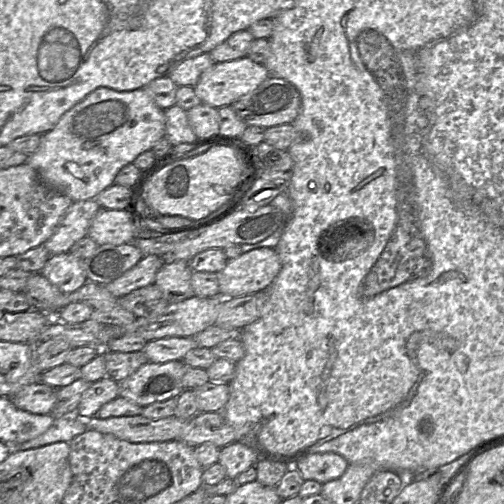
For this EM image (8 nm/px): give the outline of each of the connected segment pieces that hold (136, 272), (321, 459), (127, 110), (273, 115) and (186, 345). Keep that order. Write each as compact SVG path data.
M150 254L143 258L131 269L106 285L107 289L117 298L144 286L154 284L156 274L164 265L161 256Z
M334 452L308 453L294 459L296 468L304 480L316 480L321 484L337 479L346 471L349 462Z
M99 87L66 111L51 130L41 135L39 147L26 163L37 172L45 185L65 194L72 201L95 199L102 190L115 183L114 178L123 166L132 163L141 152L151 149L156 141L165 136L164 110L144 88L117 91Z
M269 75L258 87L231 104L237 116L248 126L268 128L292 123L301 107L298 90L285 79Z
M165 337L149 341L143 348L148 362L164 363L183 360L185 354L198 347L193 337Z

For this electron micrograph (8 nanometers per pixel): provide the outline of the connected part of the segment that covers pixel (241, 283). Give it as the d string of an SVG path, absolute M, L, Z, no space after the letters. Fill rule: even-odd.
M258 248L239 257L228 259L218 273L220 296L234 298L266 289L281 269L280 258L274 248Z

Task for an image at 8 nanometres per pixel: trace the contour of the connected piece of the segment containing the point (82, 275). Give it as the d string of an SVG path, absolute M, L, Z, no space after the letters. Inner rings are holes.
M70 252L51 255L41 273L62 293L72 293L88 281L83 259Z

